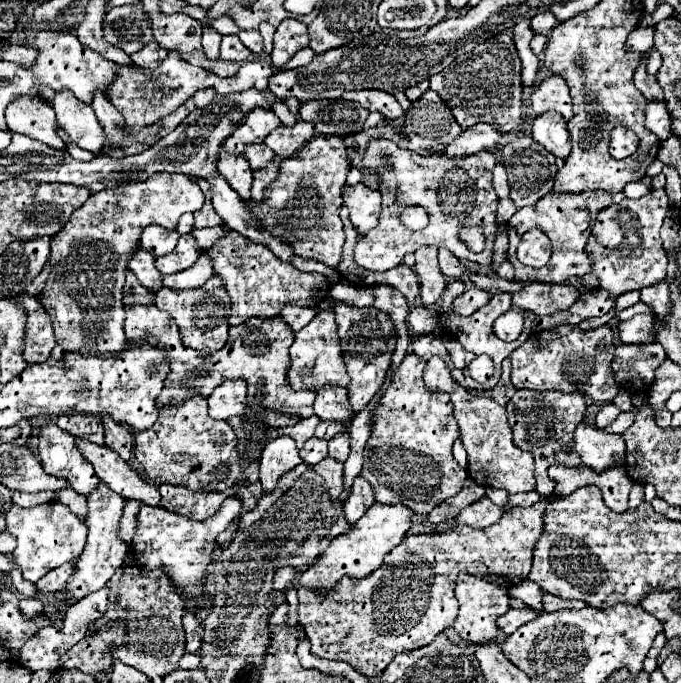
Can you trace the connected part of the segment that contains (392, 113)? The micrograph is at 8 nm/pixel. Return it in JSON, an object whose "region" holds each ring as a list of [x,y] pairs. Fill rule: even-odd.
{"region":[[[362,89],[362,91],[344,91],[342,97],[358,101],[360,105],[368,107],[370,111],[380,111],[380,113],[384,113],[386,119],[396,119],[396,117],[404,115],[400,103],[390,93],[382,93],[376,89]]]}

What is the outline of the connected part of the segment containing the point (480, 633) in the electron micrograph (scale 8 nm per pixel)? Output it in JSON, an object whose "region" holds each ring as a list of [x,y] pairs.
{"region":[[[460,575],[458,577],[458,583],[456,583],[456,597],[460,601],[460,611],[458,611],[458,617],[454,621],[454,629],[460,633],[462,639],[466,641],[472,641],[472,643],[488,643],[488,641],[496,641],[500,637],[502,631],[498,631],[498,617],[502,613],[506,613],[510,609],[510,597],[508,597],[508,591],[498,587],[498,585],[492,585],[492,583],[486,583],[474,575]]]}

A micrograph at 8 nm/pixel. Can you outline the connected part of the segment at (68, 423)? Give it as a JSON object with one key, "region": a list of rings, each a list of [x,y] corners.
{"region":[[[62,415],[58,427],[72,433],[78,439],[92,439],[96,445],[104,445],[104,427],[100,417],[94,415]]]}

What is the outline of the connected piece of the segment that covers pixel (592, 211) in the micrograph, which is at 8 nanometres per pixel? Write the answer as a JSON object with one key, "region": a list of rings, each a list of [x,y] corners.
{"region":[[[550,191],[548,195],[544,195],[532,207],[518,209],[512,215],[508,226],[516,229],[520,235],[528,227],[538,227],[540,231],[544,231],[552,241],[554,261],[550,261],[548,265],[544,265],[540,269],[522,265],[520,261],[512,261],[512,265],[516,269],[514,279],[518,283],[532,283],[532,281],[564,283],[572,275],[586,275],[590,271],[590,259],[588,259],[584,247],[586,247],[586,241],[588,241],[588,235],[592,231],[592,225],[596,221],[598,211],[608,207],[608,205],[612,205],[612,193],[606,193],[606,191],[586,191],[586,193],[556,193],[556,191]]]}

